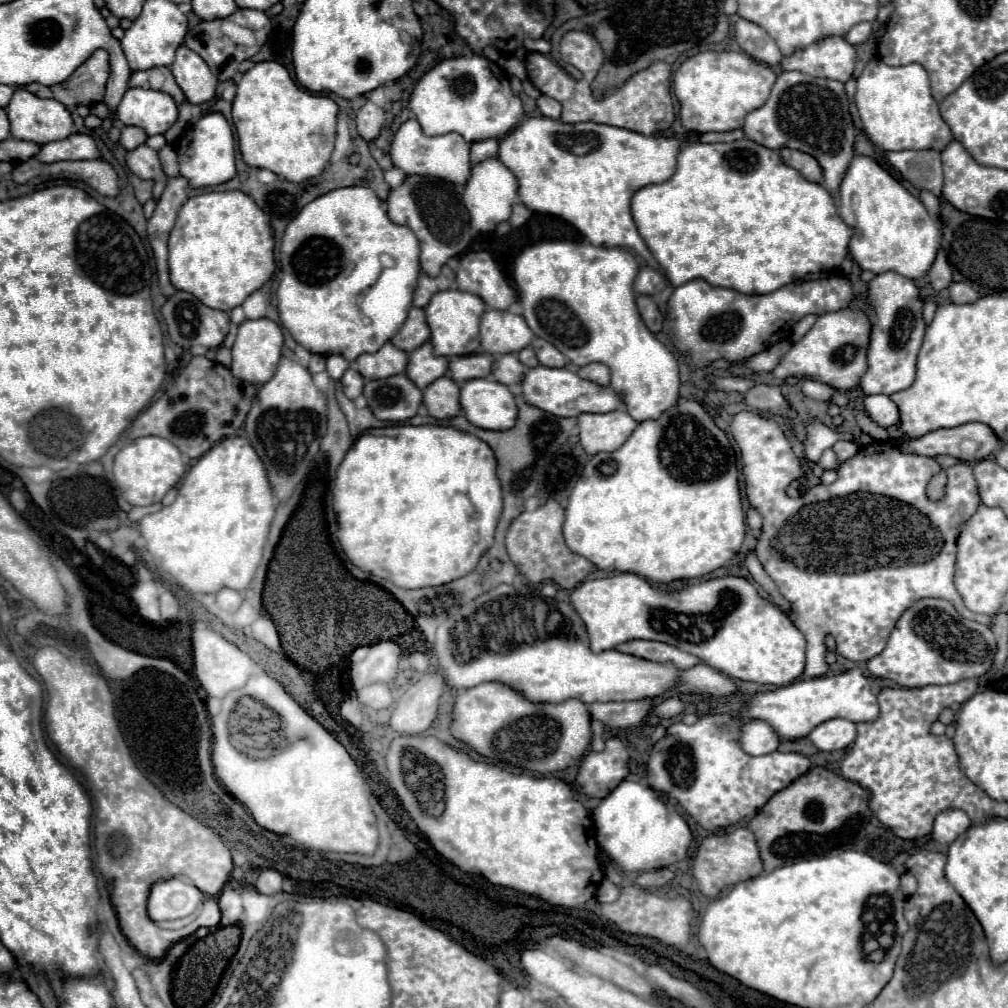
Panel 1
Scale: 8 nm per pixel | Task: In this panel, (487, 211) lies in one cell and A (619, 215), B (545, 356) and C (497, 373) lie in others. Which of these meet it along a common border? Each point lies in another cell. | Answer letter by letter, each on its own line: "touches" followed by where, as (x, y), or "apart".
A: touches (512, 172)
B: apart
C: apart

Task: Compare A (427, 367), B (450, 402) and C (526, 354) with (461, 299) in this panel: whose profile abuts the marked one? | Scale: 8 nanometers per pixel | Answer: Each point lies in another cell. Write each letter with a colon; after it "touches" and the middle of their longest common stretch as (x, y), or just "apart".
A: touches (433, 351)
B: apart
C: apart

